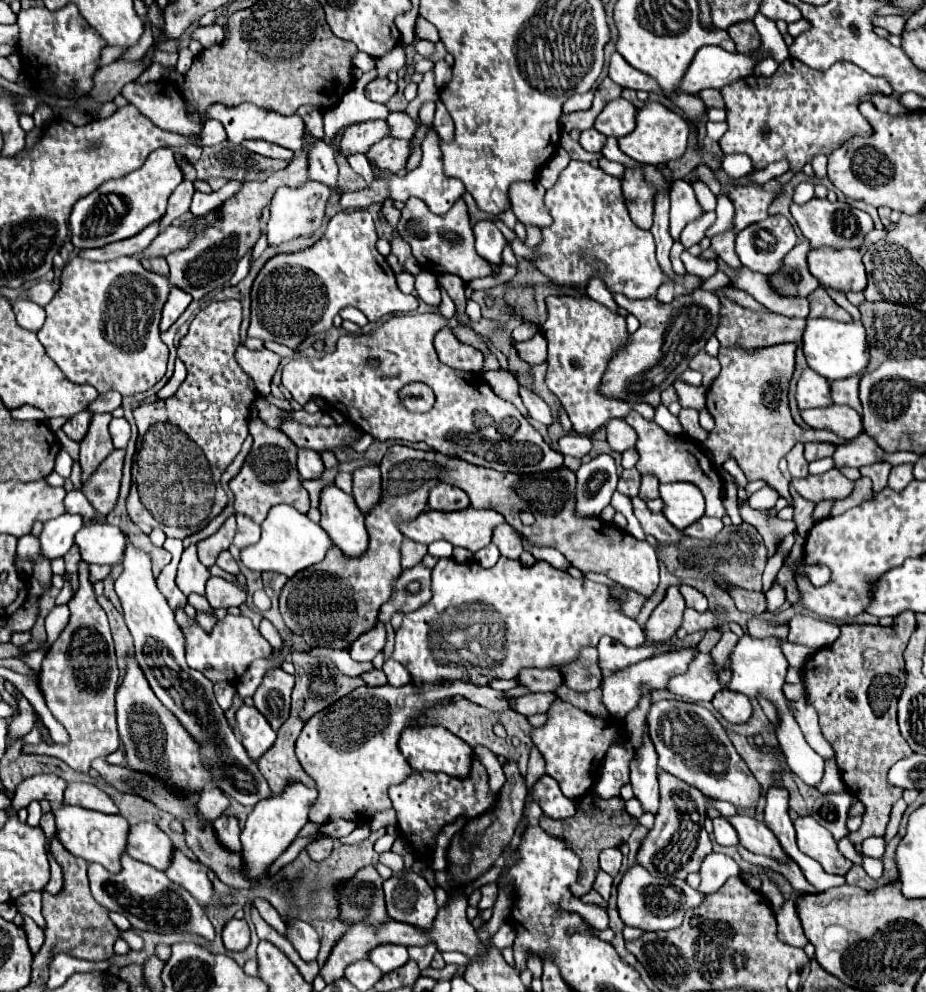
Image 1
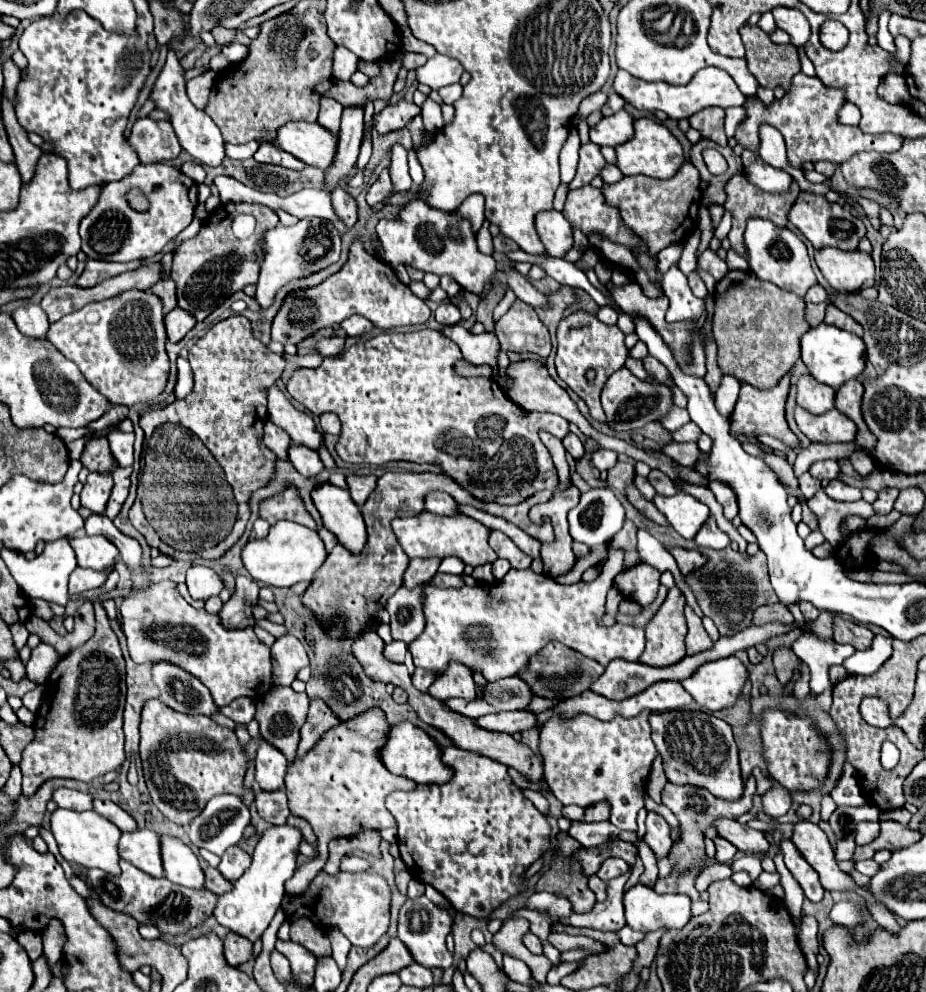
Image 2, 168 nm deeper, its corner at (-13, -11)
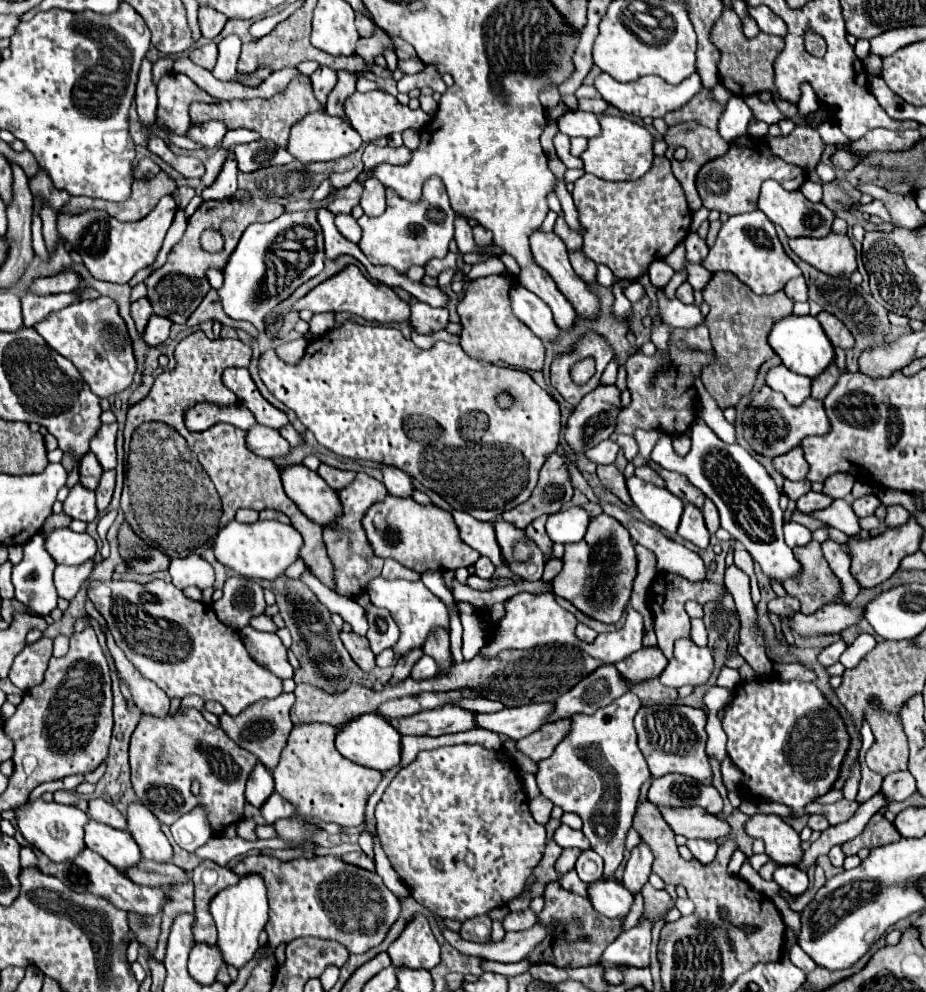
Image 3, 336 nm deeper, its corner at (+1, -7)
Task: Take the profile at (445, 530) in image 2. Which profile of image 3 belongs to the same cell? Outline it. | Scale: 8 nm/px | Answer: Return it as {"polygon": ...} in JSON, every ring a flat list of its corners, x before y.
{"polygon":[[388,494,384,500,370,506,370,510,362,518,362,528,366,532,374,556,392,558,418,574,426,570,472,566,480,558,478,552,458,540,458,528,450,512,434,504,422,506,412,498,396,498]]}

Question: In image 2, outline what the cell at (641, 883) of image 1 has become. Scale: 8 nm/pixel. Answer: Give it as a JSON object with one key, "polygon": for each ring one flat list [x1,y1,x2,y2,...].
{"polygon":[[636,884,624,894,626,924,638,932,682,930,692,918,692,900,686,894,658,894]]}

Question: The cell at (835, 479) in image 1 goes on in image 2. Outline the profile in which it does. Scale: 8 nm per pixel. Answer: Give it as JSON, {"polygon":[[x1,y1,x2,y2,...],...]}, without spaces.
{"polygon":[[820,488,810,500,808,500,808,508,818,516,818,524,820,524,820,532,824,534,824,538,836,548,838,544,842,544,842,534,838,530,840,522,844,516,862,516,868,518,874,514,872,504,868,504,866,500,856,500,856,502,840,502,840,500,832,500,830,496,826,496,824,488]]}

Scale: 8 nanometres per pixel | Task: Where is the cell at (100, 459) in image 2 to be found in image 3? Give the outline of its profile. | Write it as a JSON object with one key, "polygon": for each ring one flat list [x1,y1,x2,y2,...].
{"polygon":[[88,452,80,464,80,484,84,484,84,488,88,490,96,490,100,476,102,476,102,468,98,468,98,460,94,460,94,454]]}

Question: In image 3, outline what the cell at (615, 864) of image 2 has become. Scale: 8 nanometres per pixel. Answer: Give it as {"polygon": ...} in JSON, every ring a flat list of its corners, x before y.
{"polygon":[[586,850,576,860,576,872,582,882,592,884,602,878,602,858,594,850]]}

